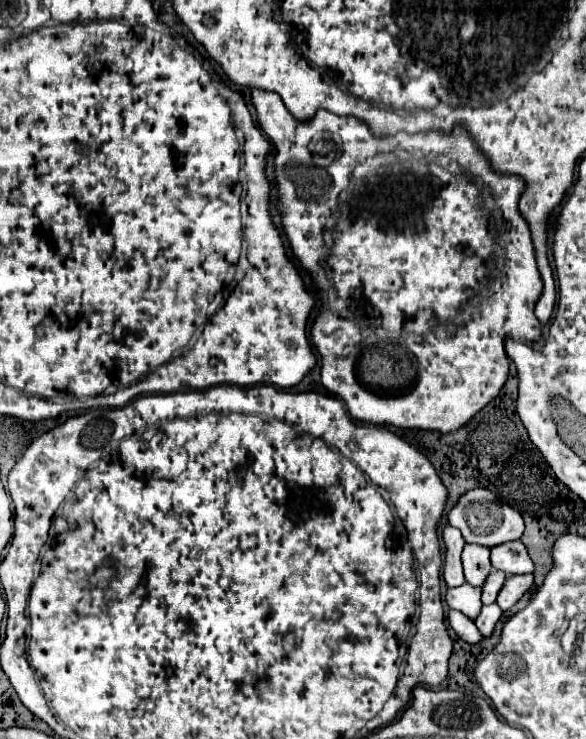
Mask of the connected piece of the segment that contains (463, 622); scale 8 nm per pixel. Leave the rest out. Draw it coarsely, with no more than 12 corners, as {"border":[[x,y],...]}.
{"border":[[449,611],[453,631],[467,643],[479,643],[481,633],[467,615]]}

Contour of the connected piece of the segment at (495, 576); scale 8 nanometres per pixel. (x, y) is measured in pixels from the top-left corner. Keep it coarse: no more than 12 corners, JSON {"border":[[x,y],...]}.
{"border":[[491,571],[483,585],[483,605],[497,601],[507,575]]}

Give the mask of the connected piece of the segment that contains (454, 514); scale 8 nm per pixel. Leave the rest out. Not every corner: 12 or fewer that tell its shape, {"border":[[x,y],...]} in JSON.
{"border":[[489,489],[467,491],[449,525],[467,543],[523,535],[523,517]]}

